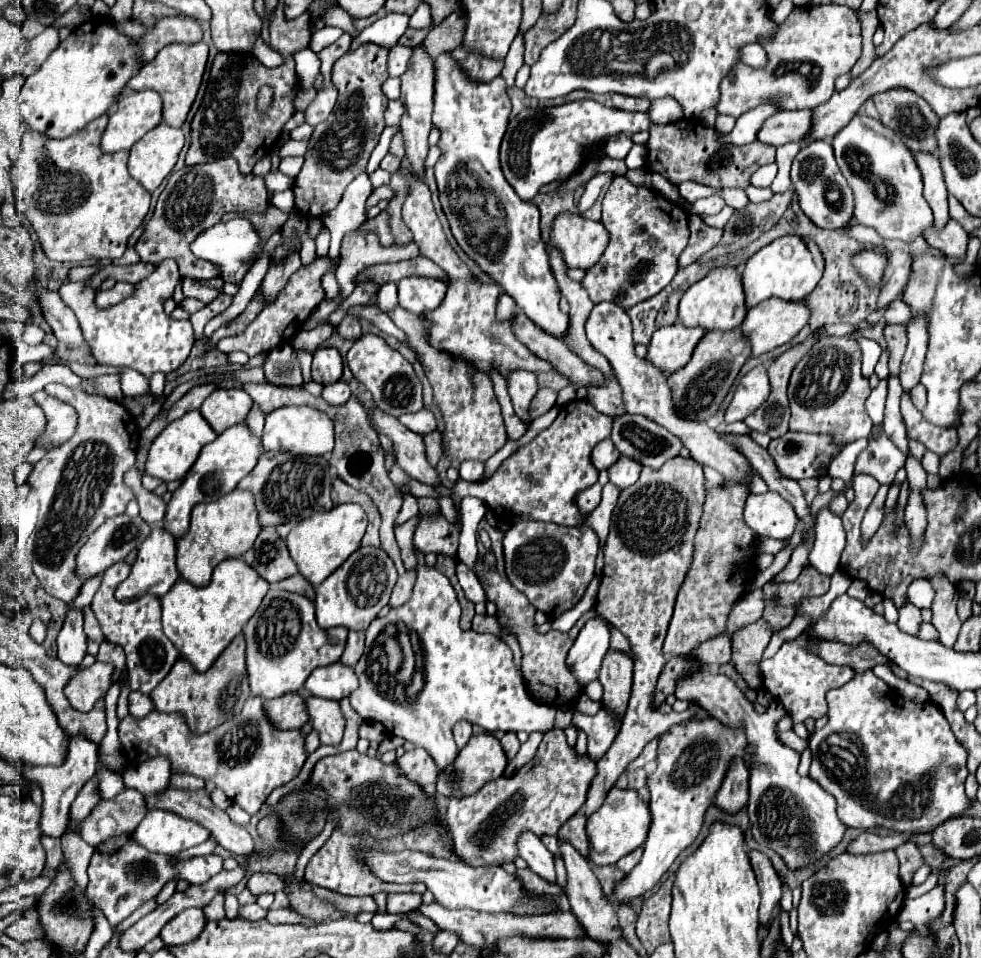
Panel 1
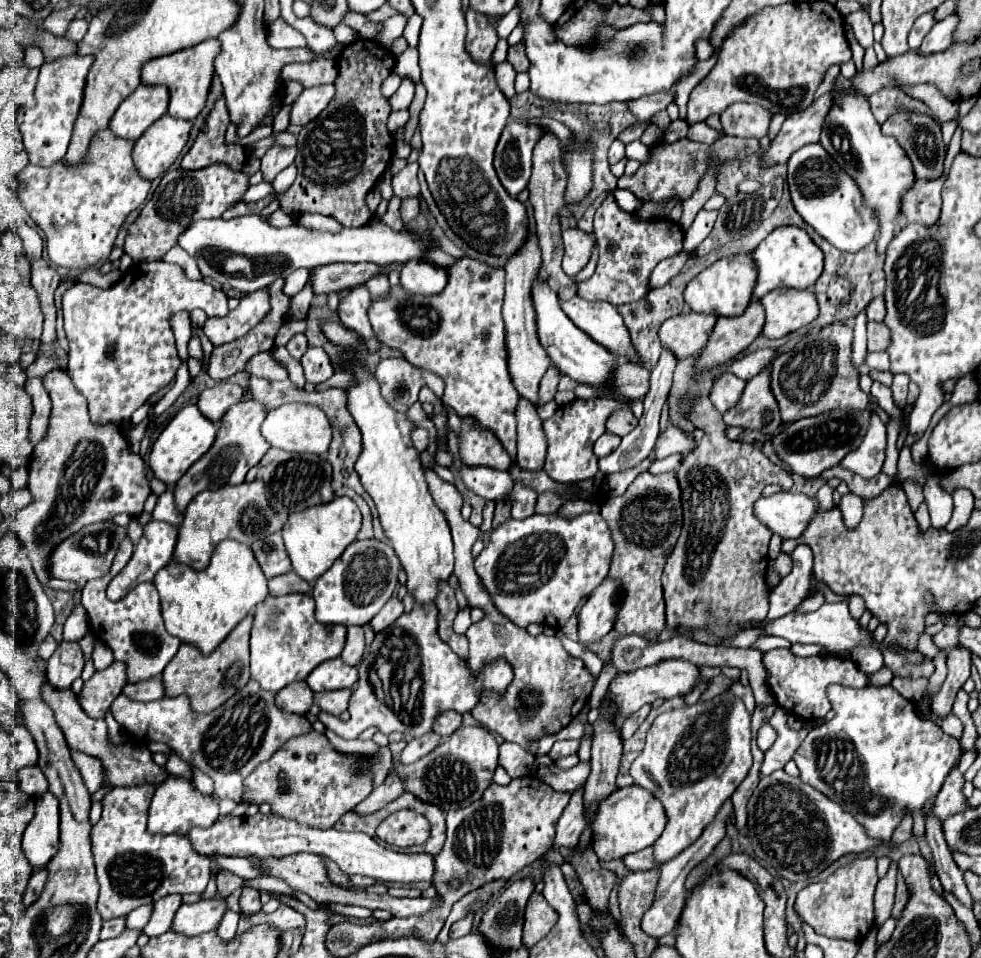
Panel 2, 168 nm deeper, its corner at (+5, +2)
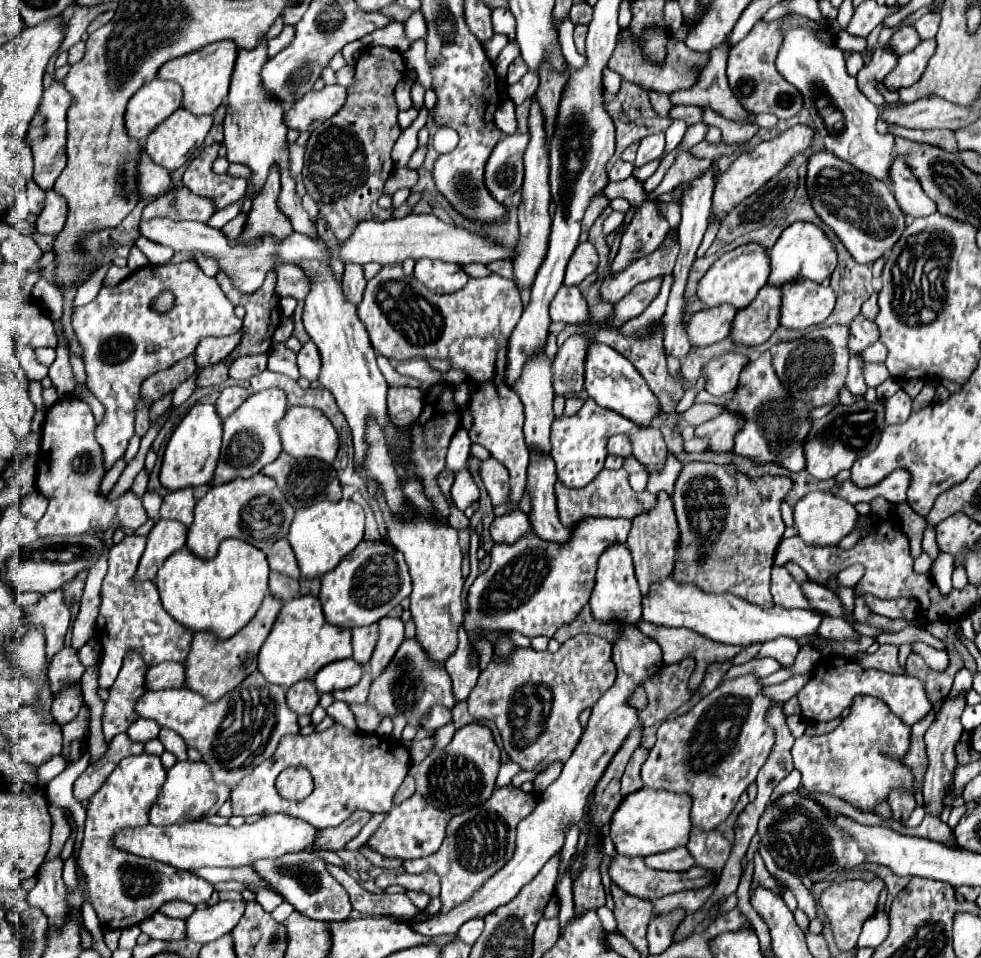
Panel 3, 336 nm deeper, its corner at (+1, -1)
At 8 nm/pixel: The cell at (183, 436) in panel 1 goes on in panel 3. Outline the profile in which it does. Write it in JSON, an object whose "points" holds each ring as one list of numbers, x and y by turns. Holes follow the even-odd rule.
{"points":[[204,403,194,405,190,413,182,419,182,423,176,427,174,435,166,445,160,471,162,487,168,491,178,491,186,487,210,485,220,457,220,447,222,447,222,419,216,413,216,407]]}

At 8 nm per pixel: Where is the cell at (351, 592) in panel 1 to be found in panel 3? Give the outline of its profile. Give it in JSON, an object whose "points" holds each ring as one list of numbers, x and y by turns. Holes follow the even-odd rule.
{"points":[[362,541,332,571,322,575,320,601,330,623,340,627,364,627,384,619,410,595,410,575,404,555,388,541]]}

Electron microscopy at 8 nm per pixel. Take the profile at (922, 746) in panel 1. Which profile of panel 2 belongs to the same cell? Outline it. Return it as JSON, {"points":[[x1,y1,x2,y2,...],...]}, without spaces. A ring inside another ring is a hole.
{"points":[[832,684,826,692,836,714,830,722,810,730,806,740,796,750,794,762,798,764,800,780,836,800,862,824,870,838,888,844,904,814,922,810,924,804,942,790,944,780,960,762,960,744,956,738,944,734,934,722,922,718,912,700,906,700,892,686,866,686,856,690]]}

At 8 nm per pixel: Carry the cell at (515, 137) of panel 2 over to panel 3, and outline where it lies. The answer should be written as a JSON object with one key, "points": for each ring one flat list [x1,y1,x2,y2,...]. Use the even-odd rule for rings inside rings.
{"points":[[528,133,504,135,486,161,484,185,498,203,504,203,522,187,524,147,528,147]]}

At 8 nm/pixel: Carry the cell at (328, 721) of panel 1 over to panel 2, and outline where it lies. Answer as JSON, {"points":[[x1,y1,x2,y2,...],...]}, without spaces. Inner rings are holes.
{"points":[[350,690,314,694,314,702,320,706,320,710,332,716,340,716,348,708,348,700,350,700]]}

